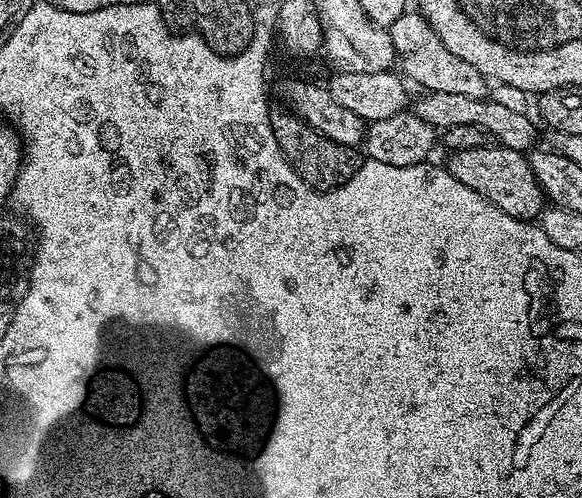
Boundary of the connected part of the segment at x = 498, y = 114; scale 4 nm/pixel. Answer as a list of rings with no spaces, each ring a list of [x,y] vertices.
[[[426,91],[412,105],[412,112],[423,122],[427,122],[433,128],[444,130],[451,126],[479,126],[500,147],[510,148],[528,153],[534,147],[537,140],[537,128],[517,108],[509,104],[500,104],[497,100],[486,98],[467,98],[467,94],[443,94],[442,92]]]

